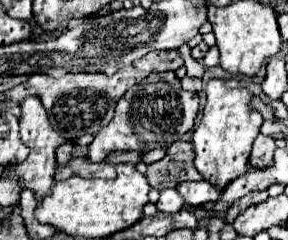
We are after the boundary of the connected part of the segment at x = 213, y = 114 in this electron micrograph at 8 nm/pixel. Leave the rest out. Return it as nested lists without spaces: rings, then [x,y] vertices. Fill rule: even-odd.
[[[225,79],[207,81],[205,93],[207,103],[201,113],[201,121],[193,131],[193,149],[195,149],[195,167],[197,171],[217,187],[225,187],[235,177],[249,171],[249,153],[253,139],[259,135],[263,117],[251,107],[253,93],[245,87],[229,89]]]

